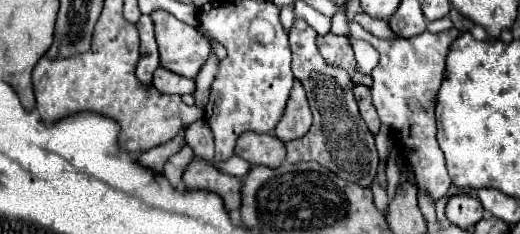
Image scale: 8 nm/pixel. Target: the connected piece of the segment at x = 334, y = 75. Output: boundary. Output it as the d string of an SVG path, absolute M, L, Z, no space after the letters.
M306 21L294 23L290 31L292 73L306 89L306 97L314 113L314 123L304 137L286 143L286 151L288 151L286 161L288 163L316 161L328 167L332 173L340 175L342 179L354 181L362 187L370 187L378 169L378 153L374 147L374 137L358 113L358 105L352 95L354 85L348 73L326 65L318 53L314 39L316 39L316 31Z

